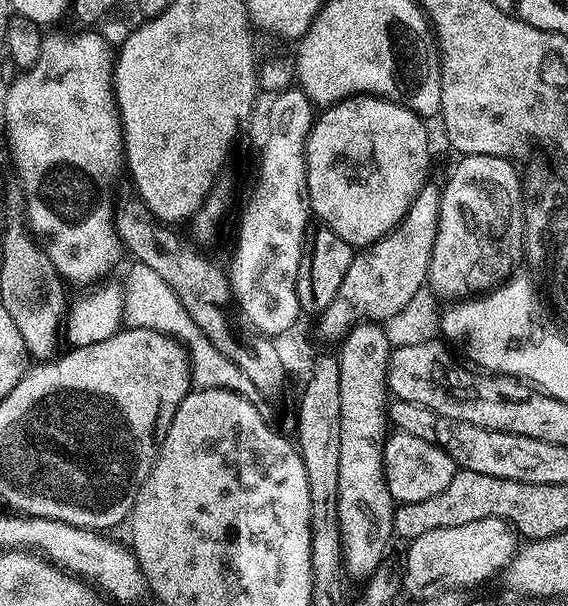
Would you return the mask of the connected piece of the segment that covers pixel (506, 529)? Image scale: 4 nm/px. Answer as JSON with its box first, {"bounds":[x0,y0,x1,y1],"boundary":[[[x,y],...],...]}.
{"bounds":[404,517,520,590],"boundary":[[[485,517],[484,519],[476,519],[474,523],[463,523],[460,527],[436,527],[436,531],[424,531],[424,535],[413,538],[409,542],[410,550],[407,551],[406,557],[404,556],[404,585],[407,590],[409,589],[430,589],[433,585],[446,585],[442,587],[454,587],[450,585],[476,585],[480,581],[486,580],[492,576],[494,572],[503,570],[514,558],[514,554],[520,545],[520,537],[510,522],[505,521],[500,517]]]}

